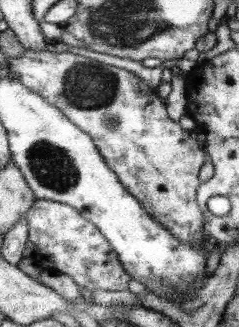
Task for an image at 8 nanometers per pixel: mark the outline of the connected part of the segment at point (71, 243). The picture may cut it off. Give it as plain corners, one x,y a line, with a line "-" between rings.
36,199
28,212
28,240
35,244
34,260
49,272
65,274
89,291
126,291
132,277
121,265
104,233
78,209
61,201

